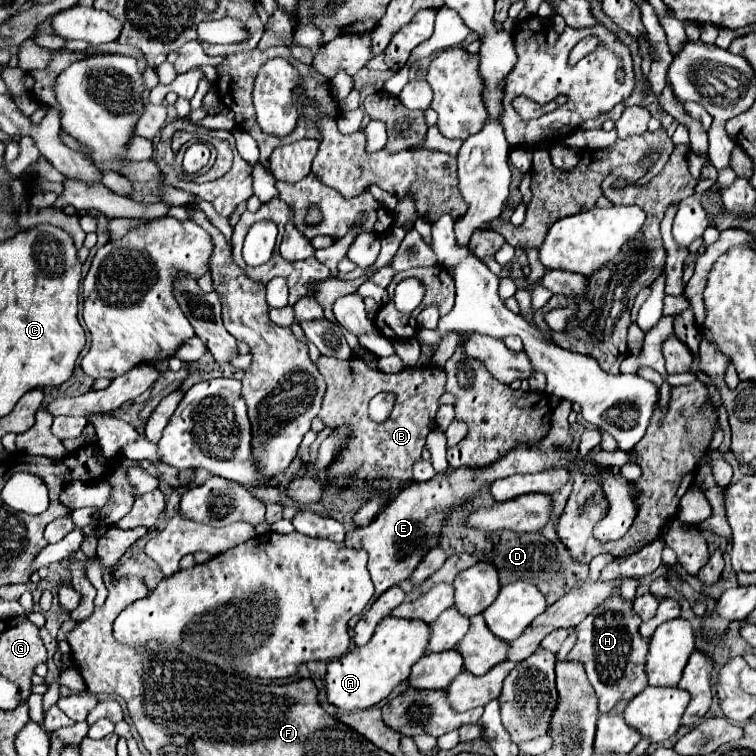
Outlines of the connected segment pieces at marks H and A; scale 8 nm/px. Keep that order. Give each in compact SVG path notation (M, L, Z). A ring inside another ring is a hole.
M611 595L595 611L591 611L577 627L577 643L569 653L569 659L577 659L585 665L589 683L599 697L599 711L609 713L619 701L633 699L647 687L645 675L645 655L649 649L649 639L639 635L641 619L635 615L631 601L621 595Z
M387 617L377 625L371 641L363 647L353 647L343 657L327 663L327 701L343 711L367 709L387 699L387 695L409 677L411 667L425 655L429 639L429 625L423 621L409 621Z

